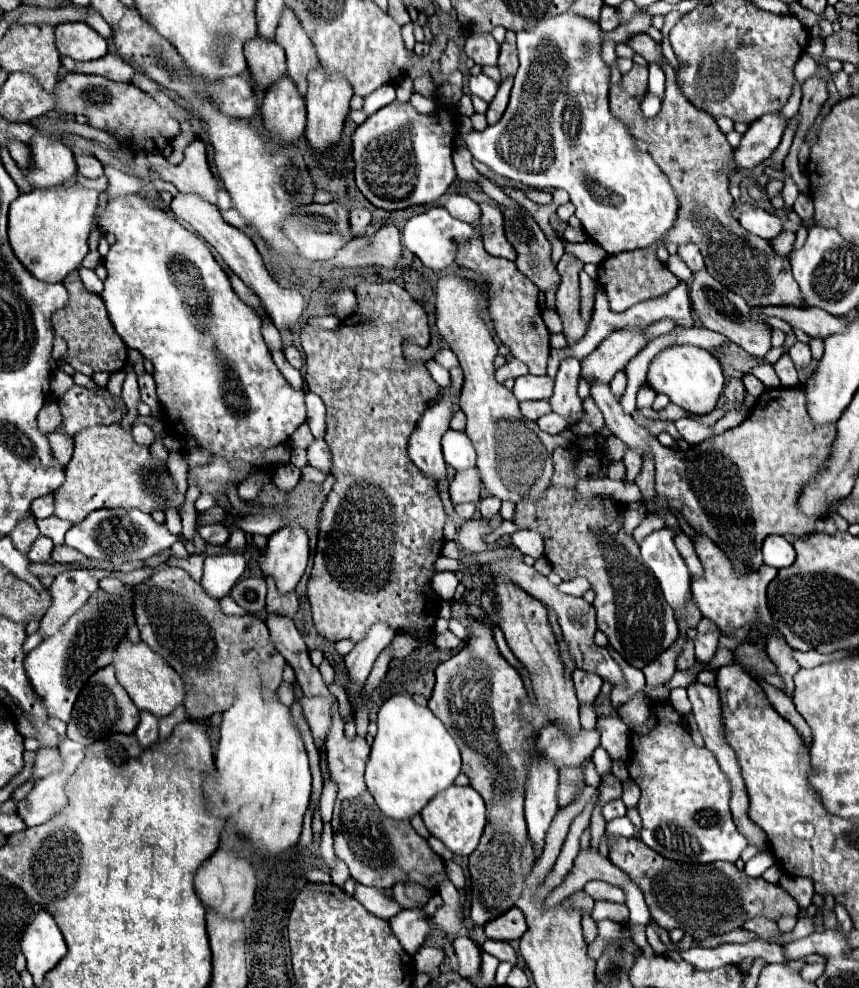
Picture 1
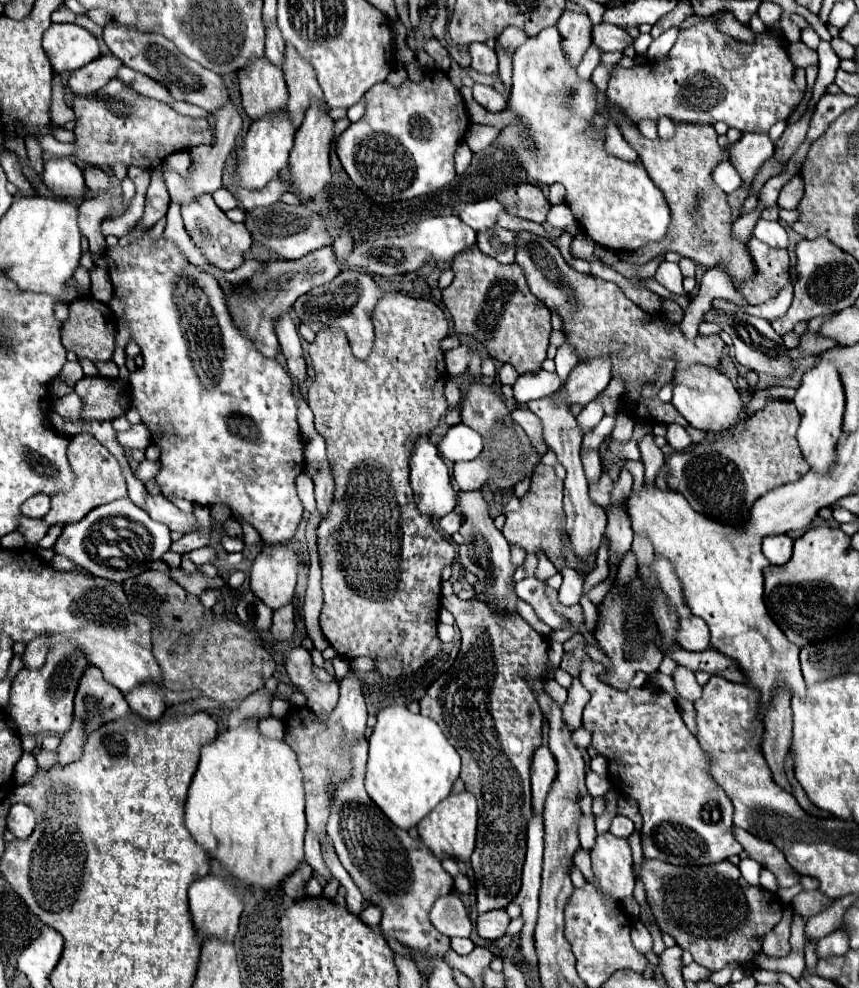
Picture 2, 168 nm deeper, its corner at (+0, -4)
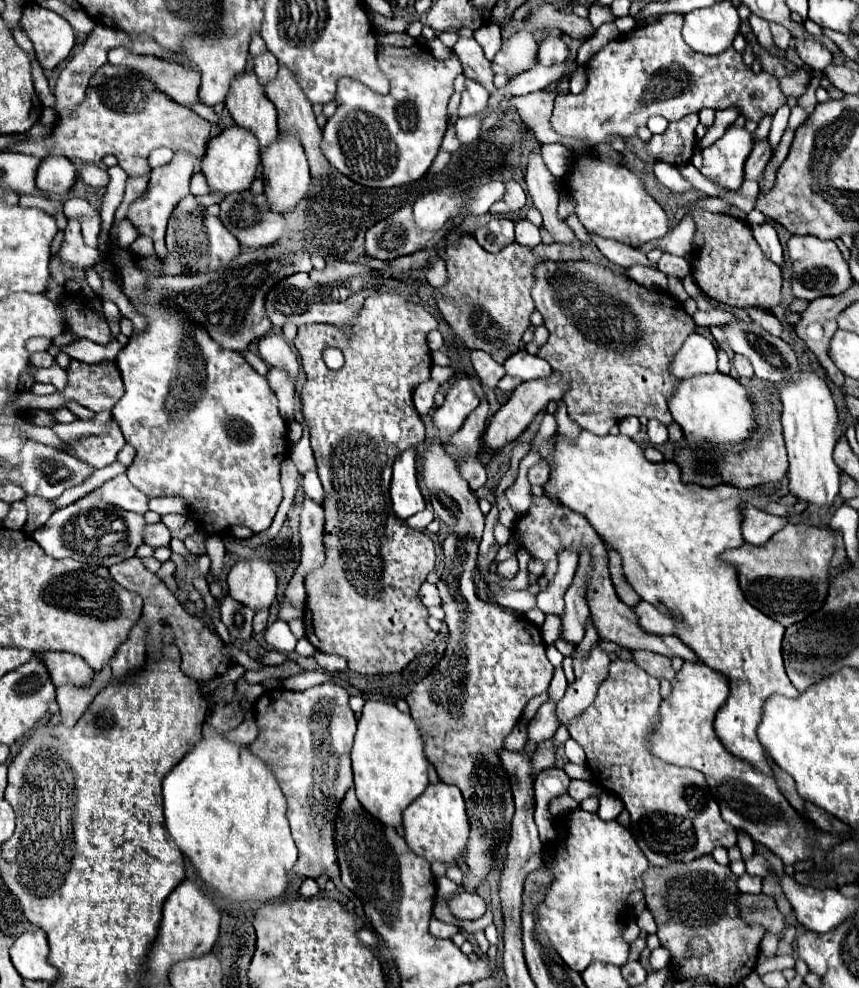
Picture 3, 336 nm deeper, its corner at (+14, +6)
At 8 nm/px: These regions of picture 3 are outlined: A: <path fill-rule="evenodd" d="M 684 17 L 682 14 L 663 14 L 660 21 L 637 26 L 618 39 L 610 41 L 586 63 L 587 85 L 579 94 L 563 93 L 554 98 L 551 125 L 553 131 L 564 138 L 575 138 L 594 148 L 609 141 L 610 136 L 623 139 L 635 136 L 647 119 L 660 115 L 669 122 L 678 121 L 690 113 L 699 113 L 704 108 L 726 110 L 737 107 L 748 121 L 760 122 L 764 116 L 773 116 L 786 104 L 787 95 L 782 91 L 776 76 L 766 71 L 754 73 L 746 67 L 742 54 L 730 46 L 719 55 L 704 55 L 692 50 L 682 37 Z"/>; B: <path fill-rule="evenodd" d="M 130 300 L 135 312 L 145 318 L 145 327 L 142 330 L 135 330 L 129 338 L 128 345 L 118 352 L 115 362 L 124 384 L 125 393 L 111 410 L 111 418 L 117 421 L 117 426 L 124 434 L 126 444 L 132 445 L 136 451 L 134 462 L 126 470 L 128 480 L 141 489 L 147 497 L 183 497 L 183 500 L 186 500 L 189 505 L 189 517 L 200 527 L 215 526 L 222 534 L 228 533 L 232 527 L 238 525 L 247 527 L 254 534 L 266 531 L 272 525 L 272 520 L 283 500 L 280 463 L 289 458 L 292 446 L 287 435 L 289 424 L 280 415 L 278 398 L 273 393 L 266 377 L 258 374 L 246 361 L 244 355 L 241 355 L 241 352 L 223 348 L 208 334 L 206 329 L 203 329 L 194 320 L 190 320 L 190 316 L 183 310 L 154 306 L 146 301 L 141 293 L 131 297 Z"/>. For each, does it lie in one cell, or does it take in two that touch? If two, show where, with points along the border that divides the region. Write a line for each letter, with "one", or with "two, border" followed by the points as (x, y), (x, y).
A: one
B: one

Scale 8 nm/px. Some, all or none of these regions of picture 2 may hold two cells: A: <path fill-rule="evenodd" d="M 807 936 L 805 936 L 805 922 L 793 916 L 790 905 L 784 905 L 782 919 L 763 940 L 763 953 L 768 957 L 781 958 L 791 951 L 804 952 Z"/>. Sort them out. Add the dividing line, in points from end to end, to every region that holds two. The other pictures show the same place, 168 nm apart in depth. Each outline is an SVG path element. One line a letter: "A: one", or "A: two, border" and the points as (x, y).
A: two, border (793, 916), (787, 941), (791, 950)

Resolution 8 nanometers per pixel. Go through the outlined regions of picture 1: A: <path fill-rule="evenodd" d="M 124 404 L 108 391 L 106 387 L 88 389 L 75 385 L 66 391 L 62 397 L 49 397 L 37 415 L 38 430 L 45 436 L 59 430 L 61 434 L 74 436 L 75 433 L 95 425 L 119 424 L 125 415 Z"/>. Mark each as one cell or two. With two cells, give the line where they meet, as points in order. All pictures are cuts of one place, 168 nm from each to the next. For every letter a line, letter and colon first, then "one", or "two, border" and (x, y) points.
A: two, border (57, 398), (56, 401), (60, 413), (59, 429)

